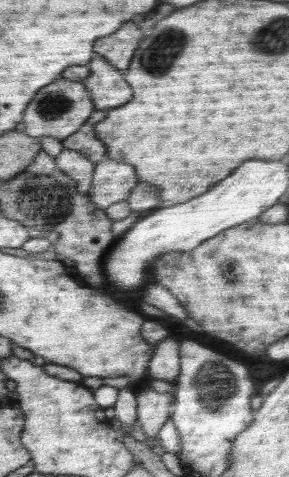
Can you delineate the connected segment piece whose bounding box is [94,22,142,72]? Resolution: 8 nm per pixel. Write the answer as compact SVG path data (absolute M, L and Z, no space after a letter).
M132 22L122 24L118 32L98 38L94 42L94 52L114 65L114 68L124 72L136 52L136 46L140 44L140 36L142 34L138 26L134 26Z

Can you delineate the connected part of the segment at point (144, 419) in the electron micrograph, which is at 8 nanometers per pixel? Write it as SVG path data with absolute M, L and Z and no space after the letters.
M146 386L135 390L137 400L137 423L148 438L159 438L158 431L165 422L170 420L170 407L173 404L173 394L158 393Z

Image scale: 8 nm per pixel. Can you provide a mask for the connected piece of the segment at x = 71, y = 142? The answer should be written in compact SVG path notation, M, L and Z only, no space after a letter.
M94 110L88 120L73 135L62 140L63 148L76 150L82 156L86 156L90 162L97 165L106 158L106 145L94 135L94 126L100 120L104 120L106 114L104 110Z

